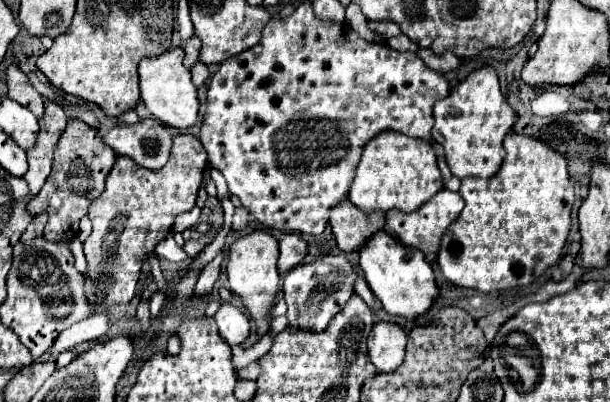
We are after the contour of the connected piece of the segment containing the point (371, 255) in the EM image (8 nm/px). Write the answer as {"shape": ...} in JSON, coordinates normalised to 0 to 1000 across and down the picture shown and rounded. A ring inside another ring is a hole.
{"shape":[[[616,575],[587,619],[587,634],[590,634],[590,674],[597,679],[597,694],[610,719],[610,729],[626,749],[630,774],[666,794],[679,794],[695,774],[702,774],[702,764],[718,734],[718,714],[711,699],[708,664],[698,654],[689,624],[682,624],[679,614],[662,614],[656,600],[643,595],[630,575]]]}

